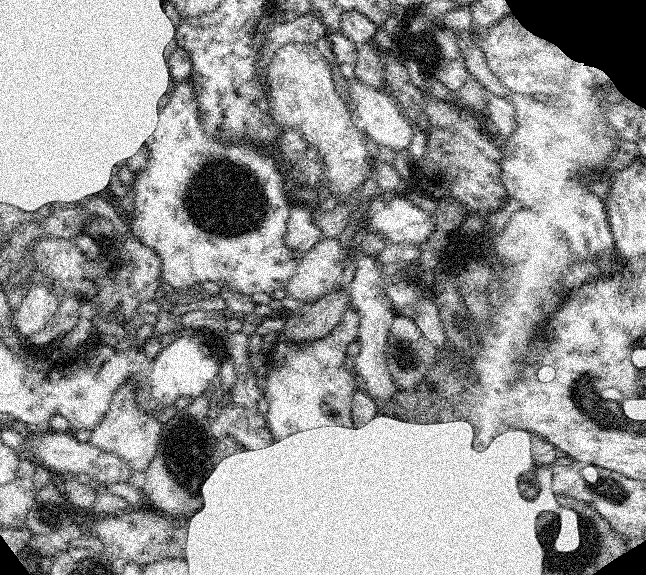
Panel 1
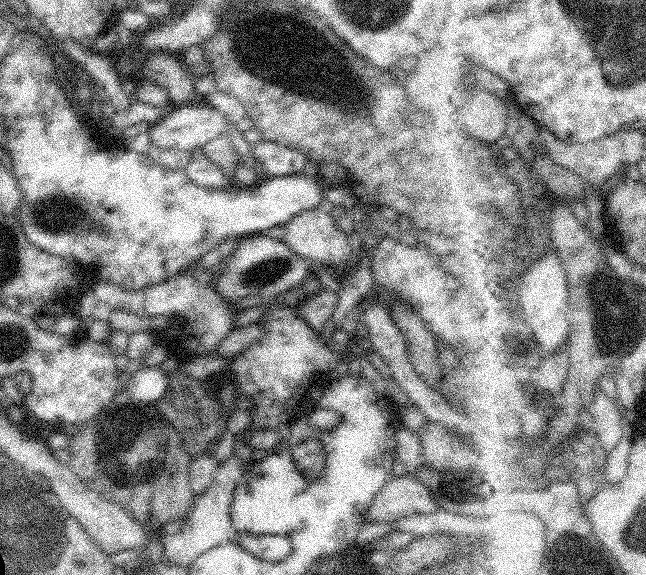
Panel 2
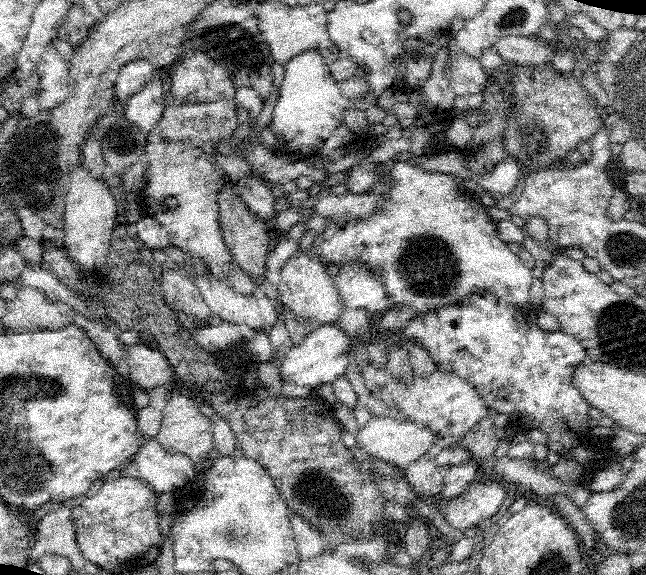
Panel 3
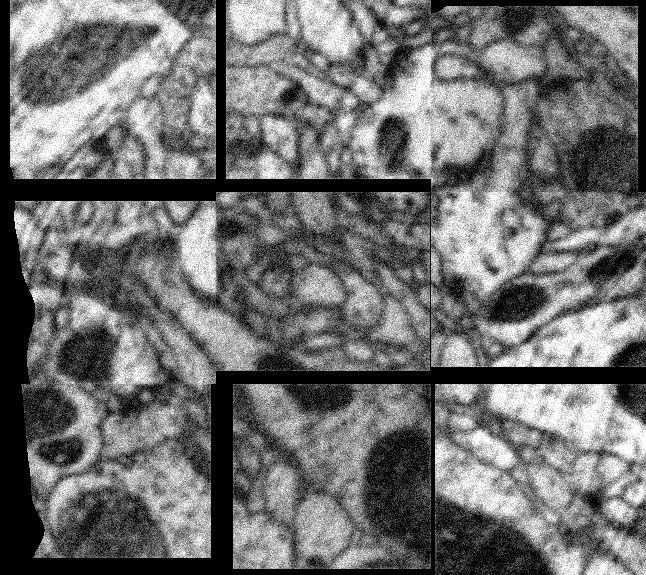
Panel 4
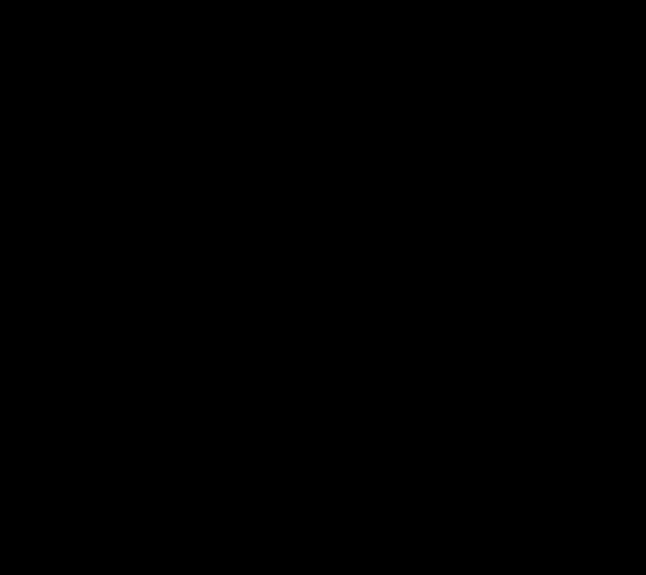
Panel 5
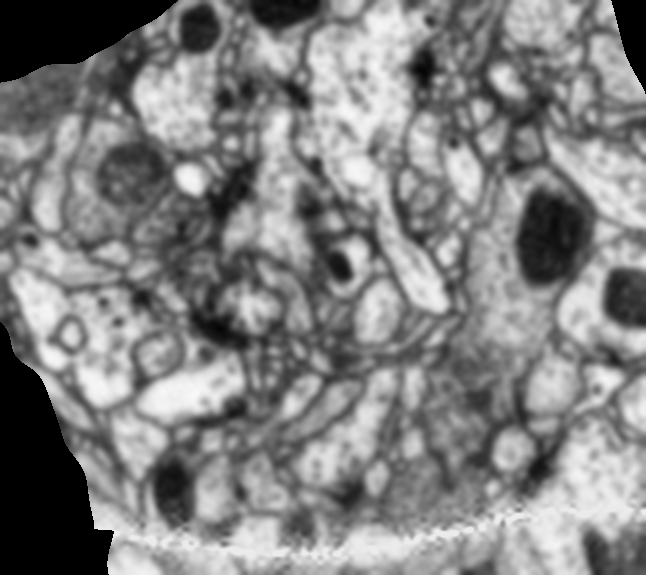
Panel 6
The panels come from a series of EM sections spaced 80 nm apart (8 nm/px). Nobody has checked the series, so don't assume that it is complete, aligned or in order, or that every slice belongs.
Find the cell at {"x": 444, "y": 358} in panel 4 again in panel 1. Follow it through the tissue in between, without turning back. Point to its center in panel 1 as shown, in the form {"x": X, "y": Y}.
{"x": 319, "y": 272}

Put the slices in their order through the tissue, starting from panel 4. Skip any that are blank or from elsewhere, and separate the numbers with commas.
4, 2, 6, 3, 1

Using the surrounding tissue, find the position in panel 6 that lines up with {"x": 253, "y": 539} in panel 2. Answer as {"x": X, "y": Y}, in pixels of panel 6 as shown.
{"x": 73, "y": 317}

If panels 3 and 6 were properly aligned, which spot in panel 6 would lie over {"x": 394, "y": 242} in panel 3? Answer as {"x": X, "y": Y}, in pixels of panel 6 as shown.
{"x": 304, "y": 255}

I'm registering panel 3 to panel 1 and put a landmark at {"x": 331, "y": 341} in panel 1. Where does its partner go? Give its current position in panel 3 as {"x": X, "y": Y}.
{"x": 222, "y": 248}

